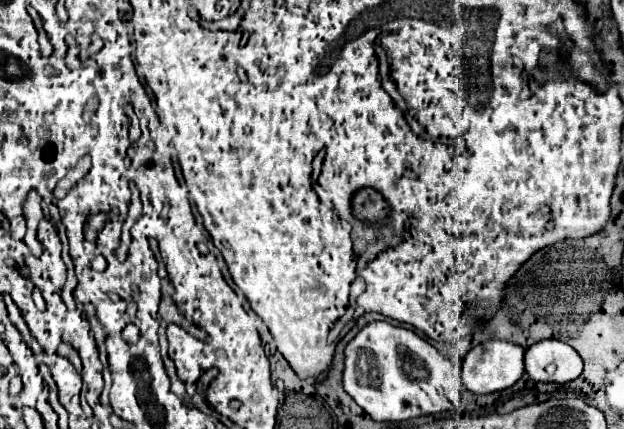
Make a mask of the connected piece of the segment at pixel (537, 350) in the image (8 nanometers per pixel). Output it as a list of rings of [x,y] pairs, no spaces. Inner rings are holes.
[[[544,339],[534,343],[526,351],[526,373],[532,381],[552,381],[552,383],[570,383],[582,375],[580,355],[566,343],[556,339]],[[548,365],[554,365],[554,373],[546,371]]]

